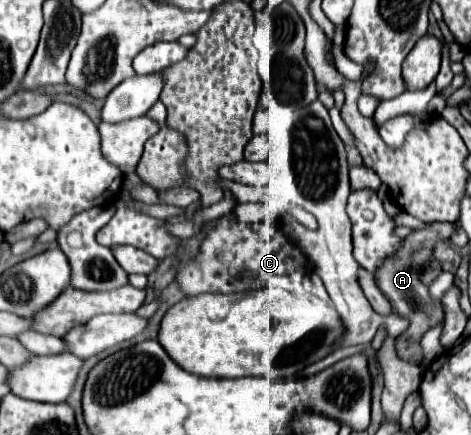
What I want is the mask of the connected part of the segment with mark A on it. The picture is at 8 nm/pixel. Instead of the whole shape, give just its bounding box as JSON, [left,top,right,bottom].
[373,222,455,342]

